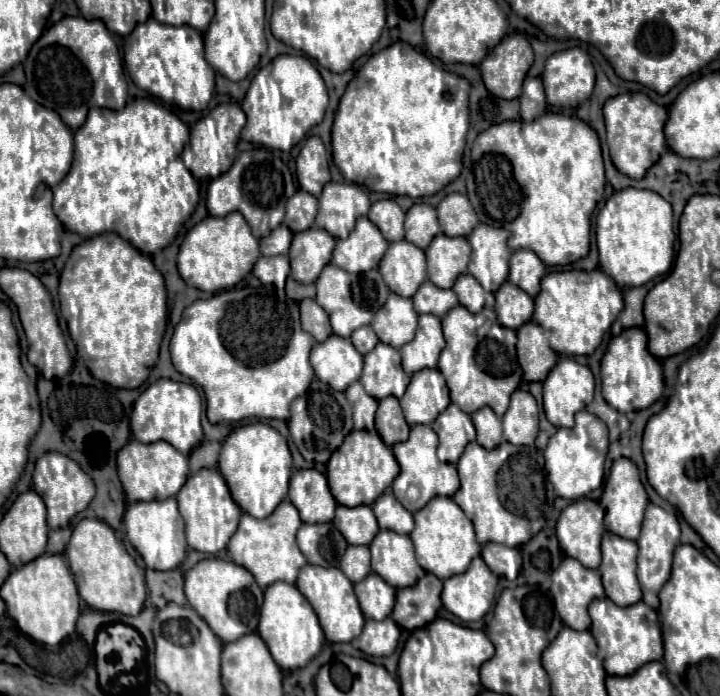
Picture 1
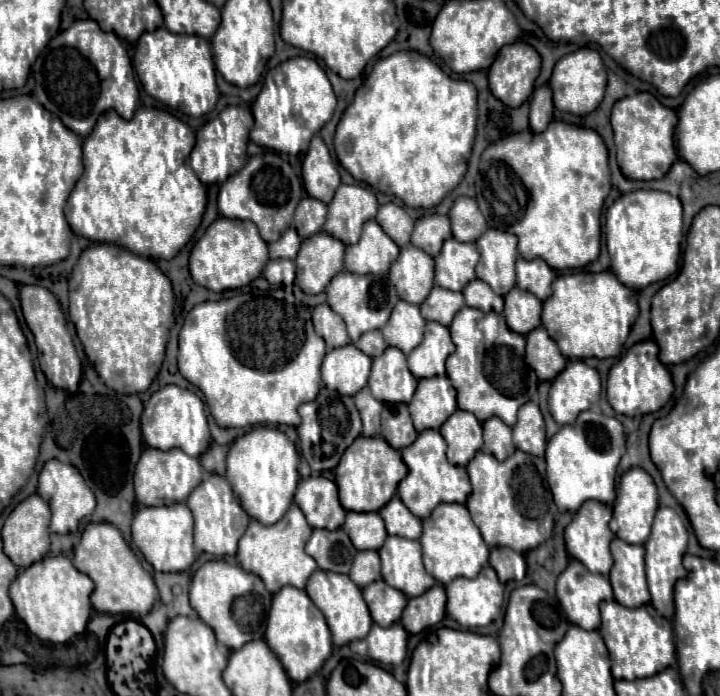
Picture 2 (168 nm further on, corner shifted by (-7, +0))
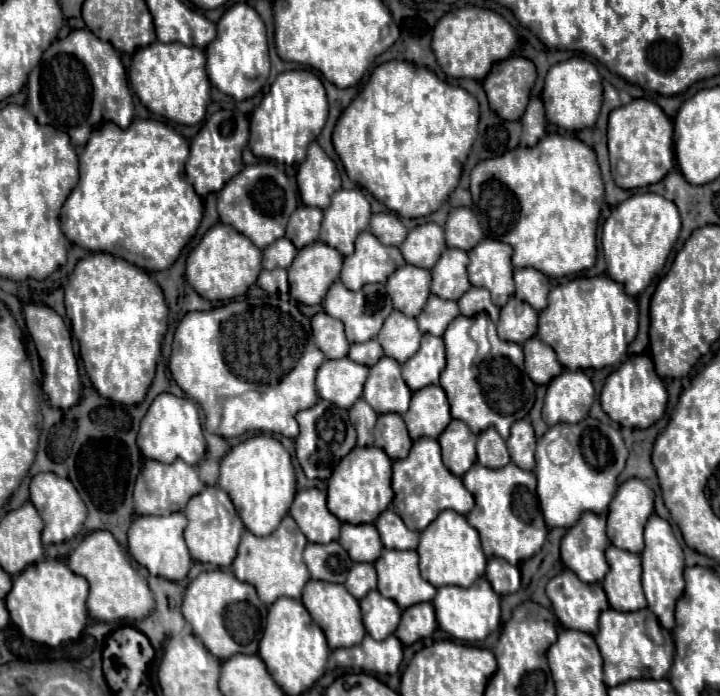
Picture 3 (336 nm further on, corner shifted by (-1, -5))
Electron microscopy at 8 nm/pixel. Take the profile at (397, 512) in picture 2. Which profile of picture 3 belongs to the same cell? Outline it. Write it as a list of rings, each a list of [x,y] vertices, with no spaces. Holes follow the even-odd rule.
[[[388,508],[384,510],[378,520],[374,522],[382,542],[386,548],[396,548],[396,550],[414,550],[418,546],[418,538],[420,538],[420,532],[414,532],[410,530],[402,518],[398,518],[398,514]]]

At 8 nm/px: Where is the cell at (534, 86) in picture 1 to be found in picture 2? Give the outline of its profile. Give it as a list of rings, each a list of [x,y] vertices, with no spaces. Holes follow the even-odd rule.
[[[542,85],[534,91],[530,99],[530,129],[534,133],[542,133],[552,121],[552,113],[554,113],[552,91],[548,89],[548,85]]]

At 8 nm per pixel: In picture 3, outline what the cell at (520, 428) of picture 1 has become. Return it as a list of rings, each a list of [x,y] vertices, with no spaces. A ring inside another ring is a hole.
[[[528,418],[514,422],[510,438],[508,438],[508,450],[516,466],[522,466],[522,470],[534,470],[536,436]]]

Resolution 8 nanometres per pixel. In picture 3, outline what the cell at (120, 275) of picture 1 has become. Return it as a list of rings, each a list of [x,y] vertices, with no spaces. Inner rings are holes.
[[[94,252],[82,258],[70,274],[64,304],[94,388],[114,402],[130,406],[142,402],[168,330],[168,306],[162,288],[142,268],[112,254]]]

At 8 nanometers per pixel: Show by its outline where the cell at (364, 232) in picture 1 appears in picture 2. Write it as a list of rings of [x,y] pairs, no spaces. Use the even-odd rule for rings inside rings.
[[[372,219],[364,223],[360,241],[356,245],[346,247],[344,269],[356,275],[388,273],[398,253],[400,253],[400,247]]]

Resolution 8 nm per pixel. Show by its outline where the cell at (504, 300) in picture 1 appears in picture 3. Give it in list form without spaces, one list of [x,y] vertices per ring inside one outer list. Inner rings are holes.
[[[512,296],[506,302],[506,306],[502,306],[498,320],[498,336],[502,340],[522,344],[536,334],[536,326],[538,312],[528,302],[522,302],[516,296]]]

